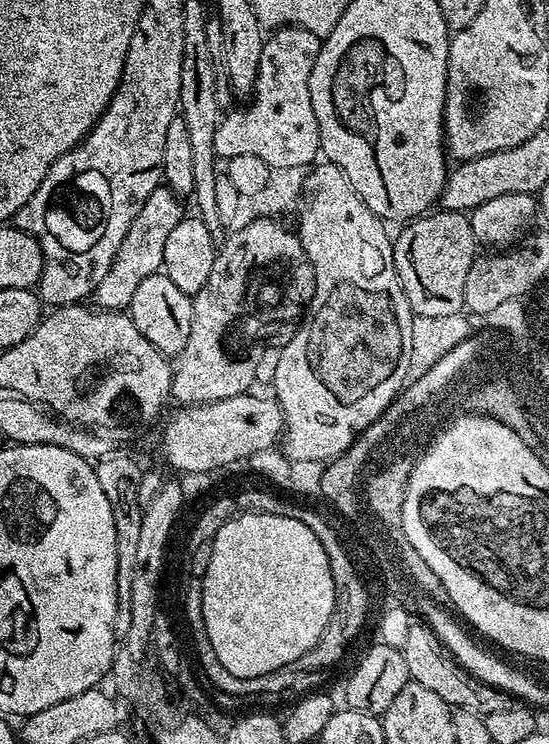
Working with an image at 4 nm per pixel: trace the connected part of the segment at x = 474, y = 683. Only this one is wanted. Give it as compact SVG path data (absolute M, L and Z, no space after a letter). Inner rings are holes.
M412 622L407 631L406 642L399 648L402 658L406 658L408 679L421 686L426 686L431 693L438 694L442 702L452 709L474 710L480 716L495 714L506 710L514 703L514 697L502 689L480 681L470 670L464 669L454 654L440 640L438 634L424 622Z

